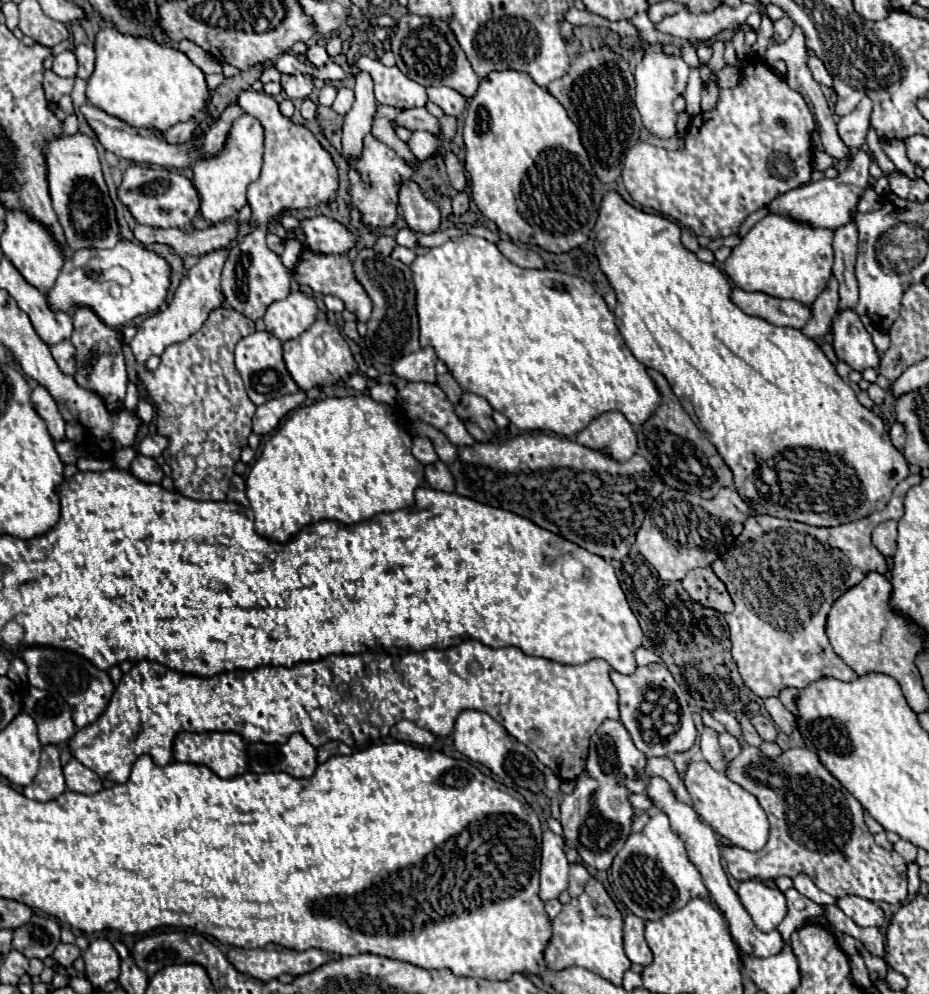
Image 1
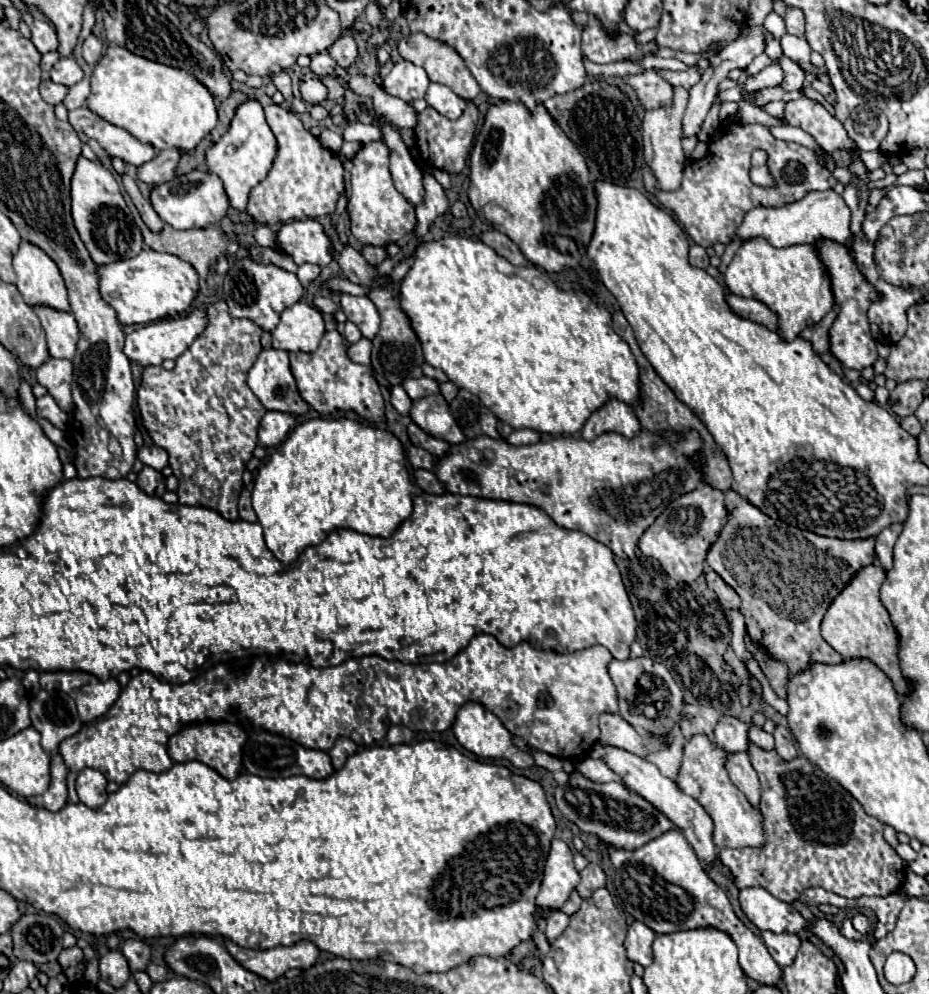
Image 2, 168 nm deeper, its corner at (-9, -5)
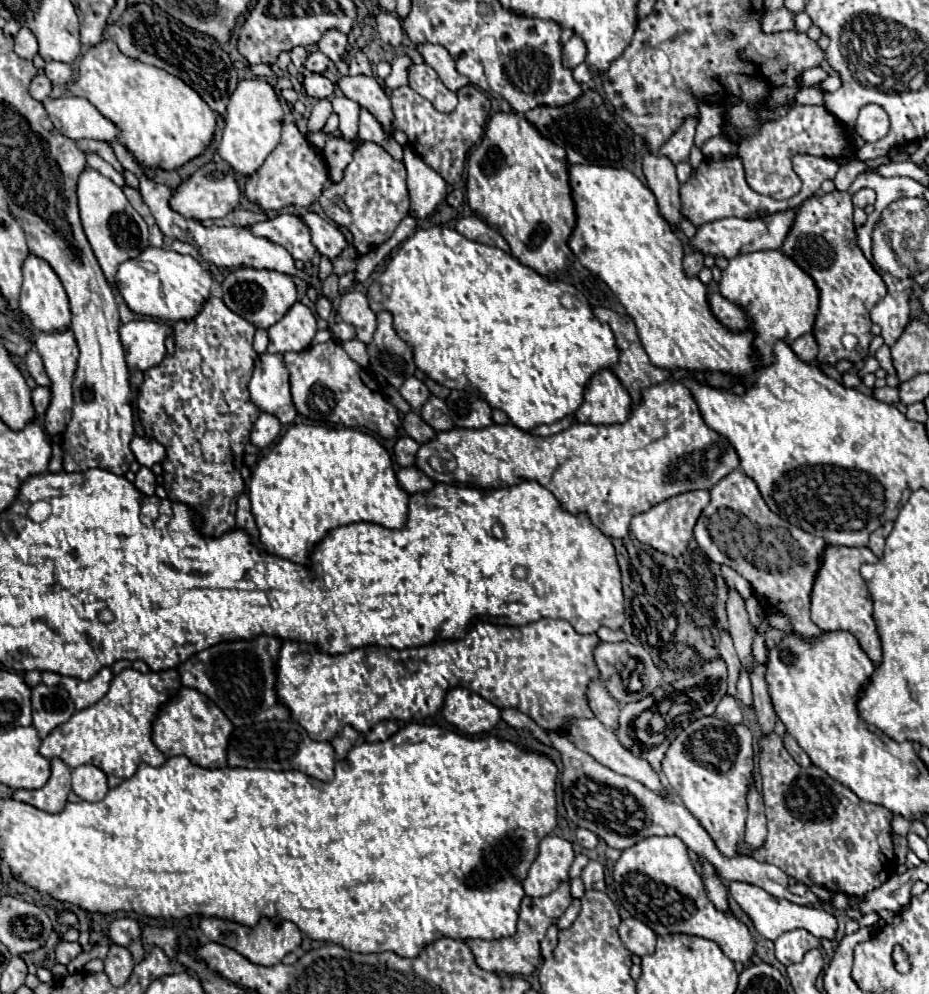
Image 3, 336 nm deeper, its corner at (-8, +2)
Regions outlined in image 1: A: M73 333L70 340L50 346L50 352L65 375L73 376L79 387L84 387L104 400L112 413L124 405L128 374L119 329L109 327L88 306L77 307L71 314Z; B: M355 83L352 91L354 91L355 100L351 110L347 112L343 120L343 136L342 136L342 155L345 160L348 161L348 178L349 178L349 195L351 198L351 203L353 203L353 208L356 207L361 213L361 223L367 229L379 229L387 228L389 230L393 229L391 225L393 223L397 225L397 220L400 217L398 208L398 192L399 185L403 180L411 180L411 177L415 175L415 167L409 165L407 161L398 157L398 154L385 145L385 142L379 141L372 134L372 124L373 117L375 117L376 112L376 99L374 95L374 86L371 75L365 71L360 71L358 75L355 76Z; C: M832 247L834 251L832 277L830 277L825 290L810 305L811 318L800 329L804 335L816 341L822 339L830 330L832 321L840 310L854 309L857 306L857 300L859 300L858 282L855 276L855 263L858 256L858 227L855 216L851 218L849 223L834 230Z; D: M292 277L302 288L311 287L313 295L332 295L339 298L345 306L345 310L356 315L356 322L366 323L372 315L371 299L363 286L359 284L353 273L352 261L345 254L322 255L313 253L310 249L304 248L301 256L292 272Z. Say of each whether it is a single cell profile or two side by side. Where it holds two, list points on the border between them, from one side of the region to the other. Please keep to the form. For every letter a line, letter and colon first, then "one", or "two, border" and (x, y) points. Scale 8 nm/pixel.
A: two, border (70, 340), (69, 342), (74, 348), (75, 370), (72, 373), (73, 375)
B: two, border (371, 132), (362, 139), (360, 155), (347, 160)
C: two, border (832, 276), (837, 282), (839, 297), (837, 308), (839, 310)
D: one

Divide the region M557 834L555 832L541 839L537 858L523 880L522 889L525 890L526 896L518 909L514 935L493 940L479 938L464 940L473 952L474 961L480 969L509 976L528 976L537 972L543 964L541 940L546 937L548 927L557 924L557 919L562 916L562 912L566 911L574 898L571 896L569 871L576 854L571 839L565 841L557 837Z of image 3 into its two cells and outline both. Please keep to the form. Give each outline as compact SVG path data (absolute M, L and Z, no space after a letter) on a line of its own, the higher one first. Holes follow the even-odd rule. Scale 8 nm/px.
M549 834L539 843L537 858L531 864L522 884L528 897L545 897L557 889L561 881L569 878L570 867L576 854L571 839L565 841L557 837L557 834Z
M566 878L561 881L557 889L545 897L528 897L521 901L518 909L518 919L516 930L511 937L503 937L502 939L465 939L464 943L473 952L474 961L480 969L485 971L507 974L509 976L528 976L537 972L543 957L541 956L540 944L541 940L546 937L546 932L550 925L557 924L557 919L562 916L562 912L570 906L573 901L570 890L570 879Z

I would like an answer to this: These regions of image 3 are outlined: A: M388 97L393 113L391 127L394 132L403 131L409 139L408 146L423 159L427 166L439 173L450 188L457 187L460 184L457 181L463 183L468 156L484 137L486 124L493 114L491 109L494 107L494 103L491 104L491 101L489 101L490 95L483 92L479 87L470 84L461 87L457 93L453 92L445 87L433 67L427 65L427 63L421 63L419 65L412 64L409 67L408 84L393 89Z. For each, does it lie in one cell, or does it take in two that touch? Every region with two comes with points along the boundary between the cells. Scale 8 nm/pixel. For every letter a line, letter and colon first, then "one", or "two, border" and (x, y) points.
A: two, border (407, 84), (424, 96), (441, 112), (449, 112), (456, 106), (457, 93)

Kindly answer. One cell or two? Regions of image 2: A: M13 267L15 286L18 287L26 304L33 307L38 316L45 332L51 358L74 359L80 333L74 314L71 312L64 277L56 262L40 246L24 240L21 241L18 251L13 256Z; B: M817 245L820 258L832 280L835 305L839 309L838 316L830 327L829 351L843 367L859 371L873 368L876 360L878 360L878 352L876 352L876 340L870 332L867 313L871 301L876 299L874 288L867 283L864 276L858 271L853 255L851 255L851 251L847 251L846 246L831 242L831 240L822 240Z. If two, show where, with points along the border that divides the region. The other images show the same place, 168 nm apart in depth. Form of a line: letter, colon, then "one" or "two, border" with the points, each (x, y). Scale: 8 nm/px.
A: two, border (32, 306), (36, 303), (42, 303), (57, 309), (70, 311)
B: one

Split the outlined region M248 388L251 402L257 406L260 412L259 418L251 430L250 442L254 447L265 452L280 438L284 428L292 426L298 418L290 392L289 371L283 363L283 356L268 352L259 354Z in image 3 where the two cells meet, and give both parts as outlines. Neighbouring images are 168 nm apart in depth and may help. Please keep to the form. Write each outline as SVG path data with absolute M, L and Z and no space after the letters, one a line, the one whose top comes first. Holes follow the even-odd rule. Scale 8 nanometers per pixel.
M258 355L253 376L249 383L250 399L260 413L276 417L285 428L298 418L290 392L289 371L282 355Z
M260 413L251 430L250 442L253 443L254 447L265 452L280 438L283 431L284 427L276 417L268 413Z

